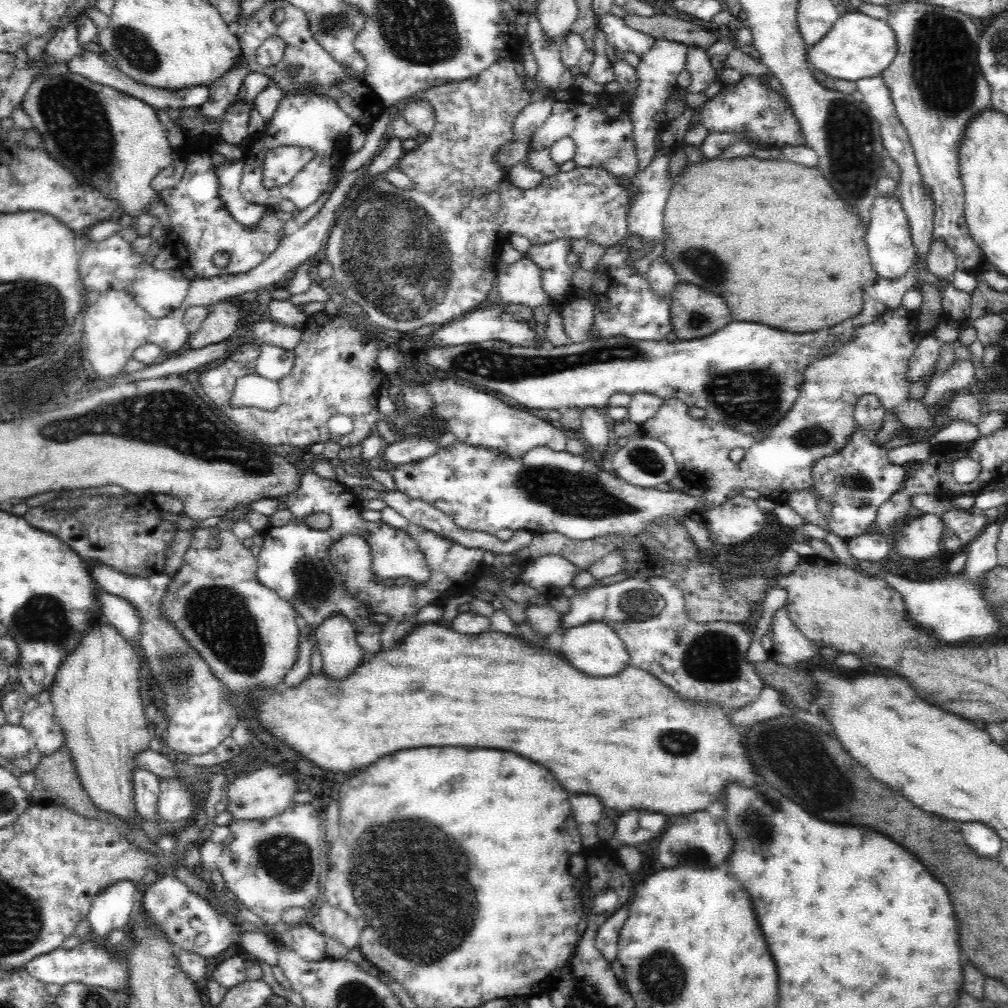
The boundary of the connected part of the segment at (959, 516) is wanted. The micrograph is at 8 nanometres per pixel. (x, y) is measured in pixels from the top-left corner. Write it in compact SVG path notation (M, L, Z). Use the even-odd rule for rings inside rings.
M954 509L942 516L942 520L946 529L952 531L962 545L968 545L976 540L982 529L993 521L982 516L972 516L968 510L956 511Z

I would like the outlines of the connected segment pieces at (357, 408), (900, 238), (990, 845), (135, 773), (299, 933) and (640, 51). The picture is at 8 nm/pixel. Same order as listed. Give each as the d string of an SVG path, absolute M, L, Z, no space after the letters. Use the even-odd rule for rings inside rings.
M319 310L314 314L306 317L303 324L300 342L293 349L293 366L289 373L282 376L279 382L281 390L281 404L276 412L264 412L257 408L248 408L247 406L238 406L234 408L230 404L230 398L233 396L233 390L238 378L248 376L248 374L256 373L256 362L259 356L261 343L243 344L232 356L215 365L206 367L206 374L200 376L200 386L210 398L210 402L214 402L214 410L220 413L223 418L230 418L227 422L232 422L232 426L236 430L240 430L240 436L254 436L254 440L262 442L262 444L270 444L278 446L278 444L288 444L288 446L298 446L308 449L317 442L328 442L334 440L340 447L345 444L360 444L370 434L373 434L374 425L379 420L379 412L377 411L378 397L383 389L384 373L380 370L376 362L377 354L380 352L381 346L378 342L370 340L364 342L362 332L353 328L345 315L342 313L334 314L327 311ZM334 415L344 415L354 420L353 428L350 436L336 435L330 431L328 422Z
M898 195L878 196L872 204L872 220L864 236L869 259L877 277L894 279L904 276L915 257L912 229Z
M978 821L961 823L961 835L975 853L988 858L997 858L1003 841L987 824Z
M134 769L131 774L132 800L135 810L144 816L147 837L158 837L156 823L159 799L159 776L147 770Z
M310 923L300 924L292 930L282 931L280 942L306 961L320 961L327 959L324 936L315 931Z
M608 14L606 20L601 19L598 22L600 22L609 43L614 44L615 56L632 52L642 59L655 44L654 39L648 34L623 27L622 20L615 19L610 14Z

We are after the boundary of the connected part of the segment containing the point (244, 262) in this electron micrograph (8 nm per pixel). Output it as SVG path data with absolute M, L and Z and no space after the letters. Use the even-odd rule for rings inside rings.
M188 155L184 160L185 168L180 182L175 187L160 192L170 219L165 237L167 245L175 253L181 266L192 268L195 278L212 280L222 274L248 274L278 248L280 241L286 236L288 221L280 219L275 210L266 206L262 216L255 222L255 228L244 227L223 207L217 193L219 181L211 156ZM216 254L228 254L228 264L218 267L213 259Z

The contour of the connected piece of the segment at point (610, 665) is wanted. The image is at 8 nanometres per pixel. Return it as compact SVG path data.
M592 622L569 628L562 632L561 645L556 653L572 668L588 674L588 676L605 677L614 676L629 664L629 654L618 638L618 635L606 623Z

